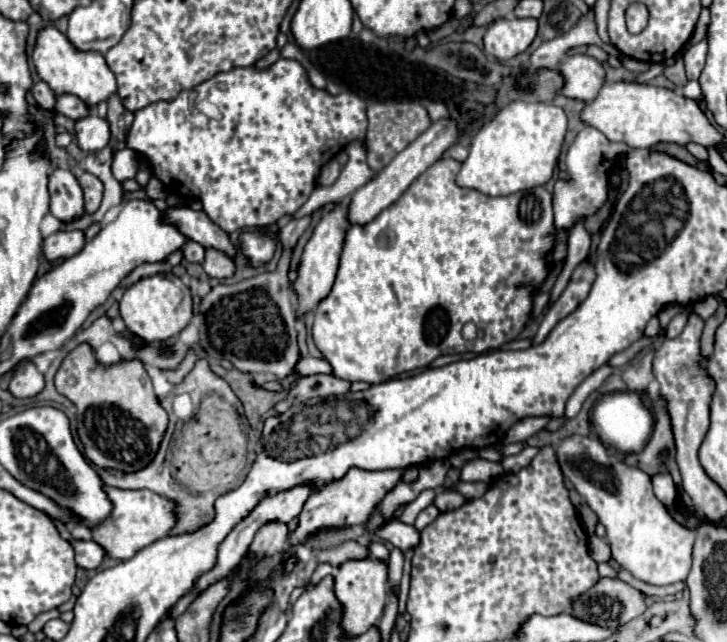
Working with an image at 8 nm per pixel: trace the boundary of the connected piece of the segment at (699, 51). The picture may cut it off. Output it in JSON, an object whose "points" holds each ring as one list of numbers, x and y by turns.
{"points":[[702,41,702,43,698,43,698,45,690,45,690,47,682,53,688,81,700,77,700,73,702,73,702,69,704,69,704,61,706,61,706,49,708,49,708,47,706,47,706,41]]}

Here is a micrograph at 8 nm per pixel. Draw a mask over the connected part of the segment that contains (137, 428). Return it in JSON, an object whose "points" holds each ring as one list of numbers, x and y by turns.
{"points":[[82,343,64,359,62,367,58,369,56,389,78,409,78,433,92,463,120,471,138,471,148,465,156,453,154,447,158,449,158,443,166,431,168,413,158,403,142,361,130,359,102,367,96,361,92,347]]}

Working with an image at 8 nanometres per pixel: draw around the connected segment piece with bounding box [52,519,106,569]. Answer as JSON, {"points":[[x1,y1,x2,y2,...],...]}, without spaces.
{"points":[[52,519,52,521,54,521,54,525,56,525,56,529,60,531,60,535,72,545,72,549,74,549,74,553,76,553,76,565,78,565,78,567,82,567,82,569,98,569,98,567,102,565,106,553,104,553,104,547,102,547,100,543,96,543,96,541,92,541,92,539,90,539,90,541,74,539,74,537,70,535,70,531,68,531,66,525,60,525,60,521,56,521,56,519]]}

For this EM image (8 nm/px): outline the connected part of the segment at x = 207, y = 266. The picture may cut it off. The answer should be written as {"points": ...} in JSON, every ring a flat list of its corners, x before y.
{"points":[[208,249,206,251,206,259,202,263,204,271,214,277,214,279,226,279,226,277,234,277,234,263,220,251,214,251,214,249]]}

